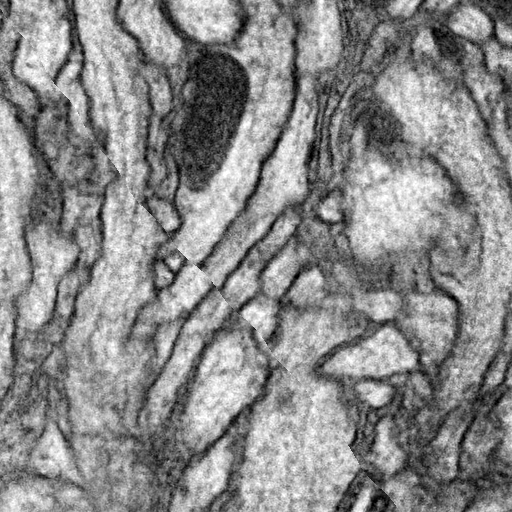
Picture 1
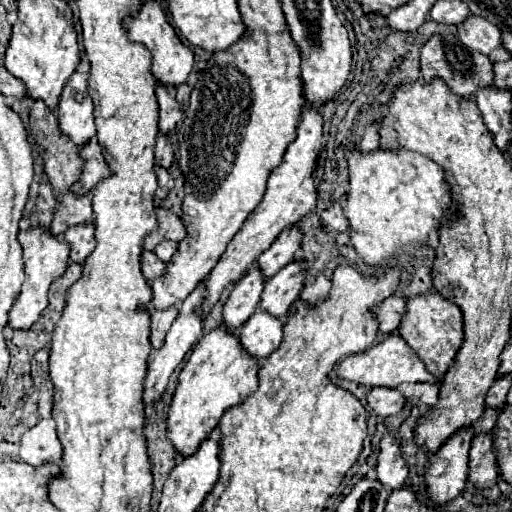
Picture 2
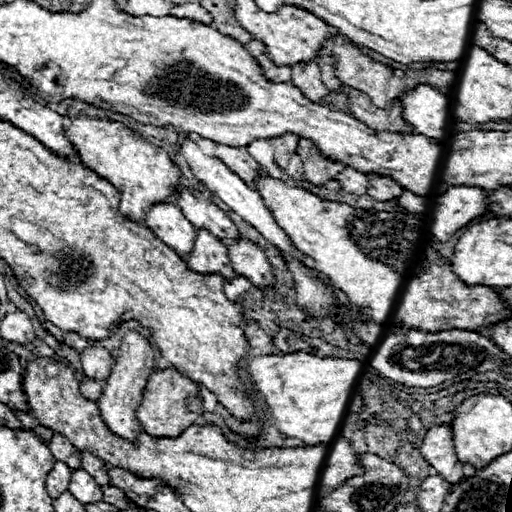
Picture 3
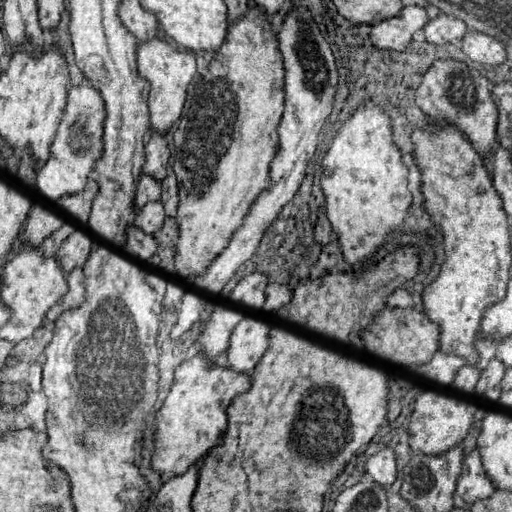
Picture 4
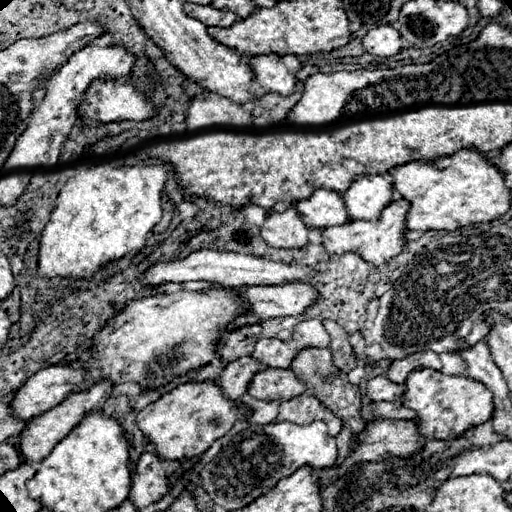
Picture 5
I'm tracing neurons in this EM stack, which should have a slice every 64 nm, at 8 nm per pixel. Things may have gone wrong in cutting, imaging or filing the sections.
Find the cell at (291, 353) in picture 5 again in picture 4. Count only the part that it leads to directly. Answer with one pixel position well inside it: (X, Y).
(151, 219)

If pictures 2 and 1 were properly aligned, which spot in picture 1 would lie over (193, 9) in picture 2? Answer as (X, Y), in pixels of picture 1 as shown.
(186, 0)

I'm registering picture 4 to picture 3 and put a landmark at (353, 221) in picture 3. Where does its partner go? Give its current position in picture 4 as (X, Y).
(190, 203)

